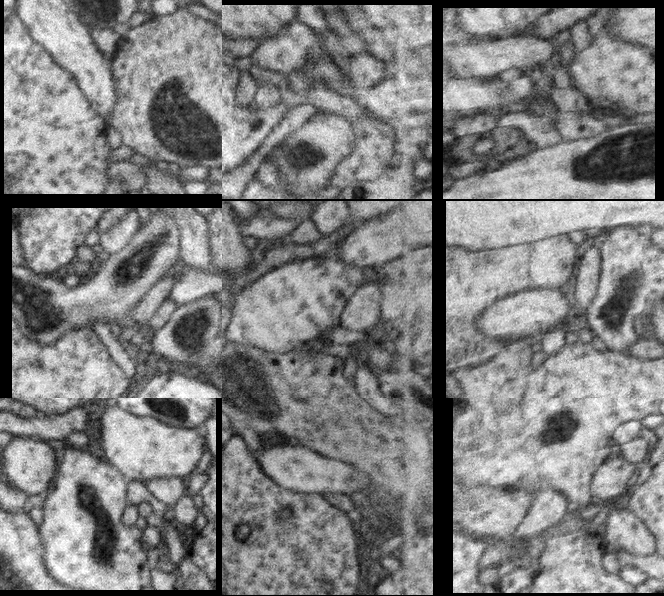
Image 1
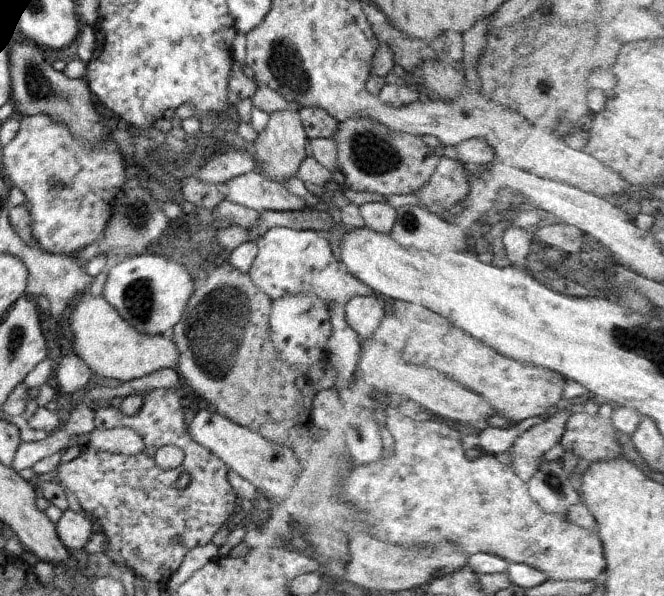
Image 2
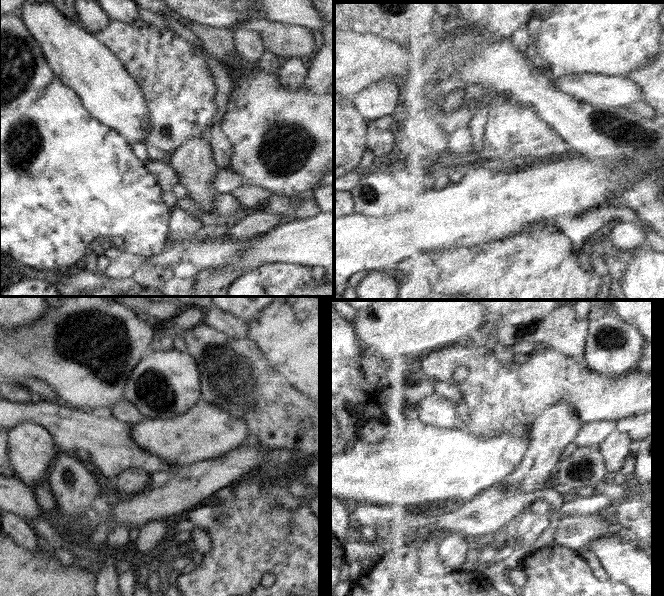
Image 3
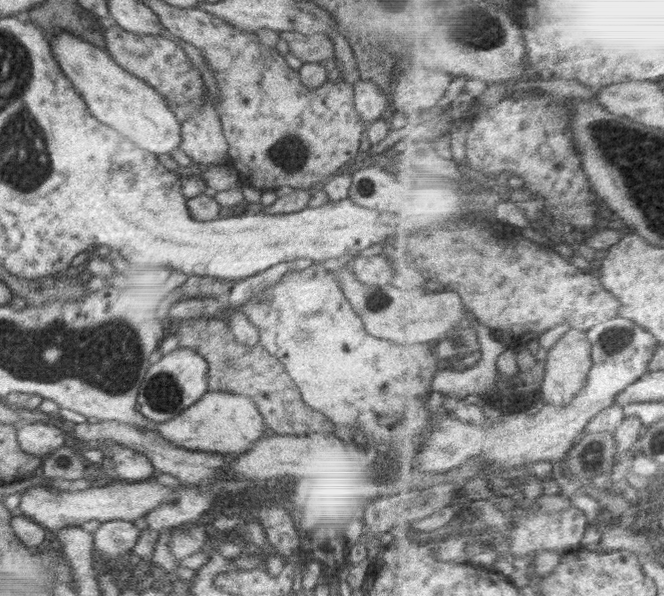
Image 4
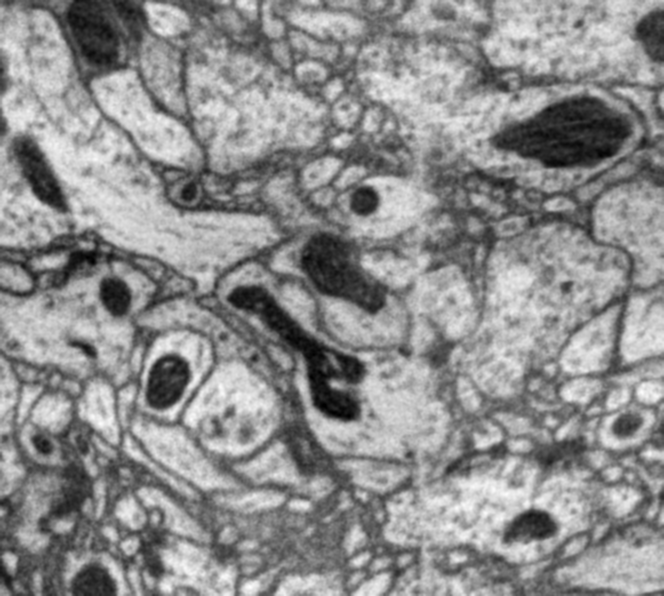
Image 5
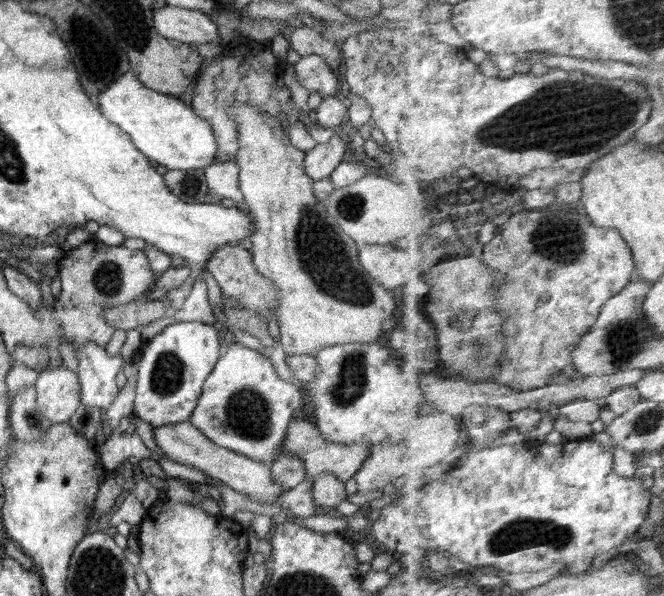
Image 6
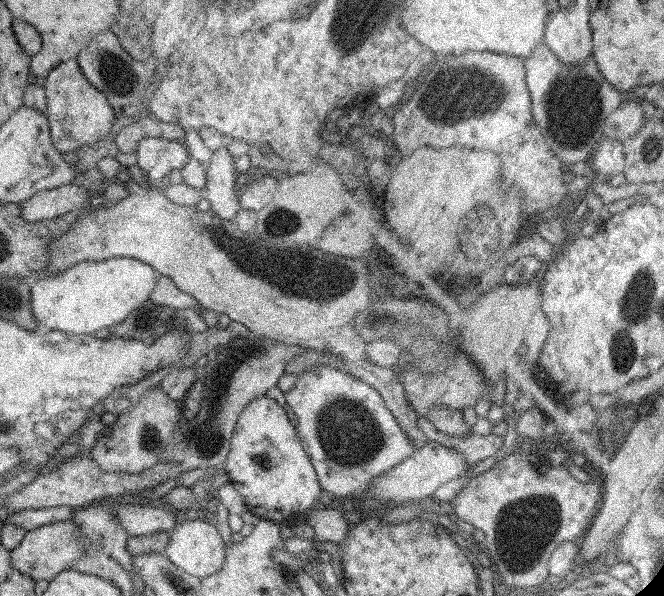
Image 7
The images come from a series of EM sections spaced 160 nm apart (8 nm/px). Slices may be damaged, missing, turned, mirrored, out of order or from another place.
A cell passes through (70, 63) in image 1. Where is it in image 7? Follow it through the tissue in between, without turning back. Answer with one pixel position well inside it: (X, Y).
(87, 298)

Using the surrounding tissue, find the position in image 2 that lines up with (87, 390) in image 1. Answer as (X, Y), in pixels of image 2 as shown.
(79, 233)

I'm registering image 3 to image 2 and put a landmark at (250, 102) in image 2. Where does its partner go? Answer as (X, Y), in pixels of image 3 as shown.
(158, 183)

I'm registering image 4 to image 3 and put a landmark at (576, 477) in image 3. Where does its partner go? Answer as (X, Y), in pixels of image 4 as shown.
(588, 474)

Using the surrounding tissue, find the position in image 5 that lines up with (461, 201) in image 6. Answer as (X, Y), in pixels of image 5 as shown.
(468, 200)

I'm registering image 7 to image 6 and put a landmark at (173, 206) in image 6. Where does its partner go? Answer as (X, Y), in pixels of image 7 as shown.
(154, 344)

